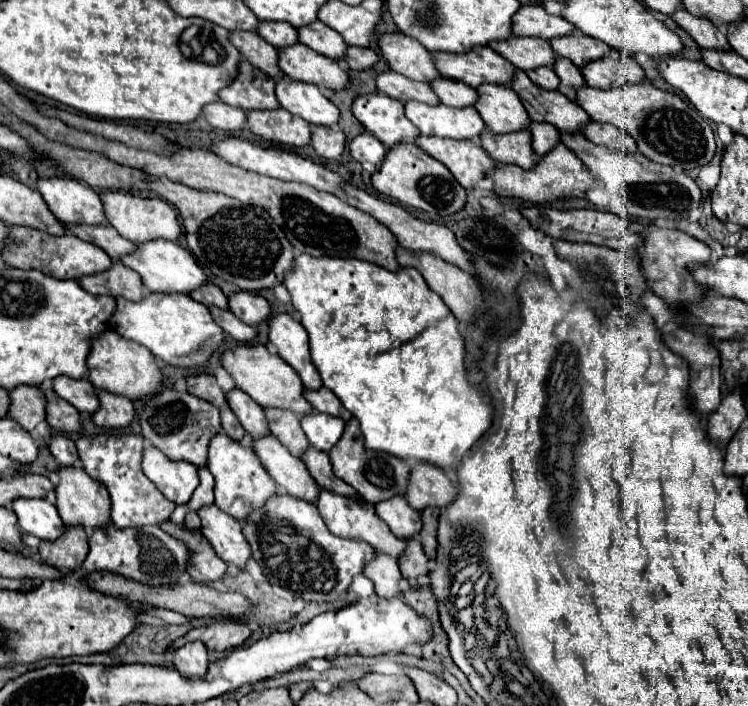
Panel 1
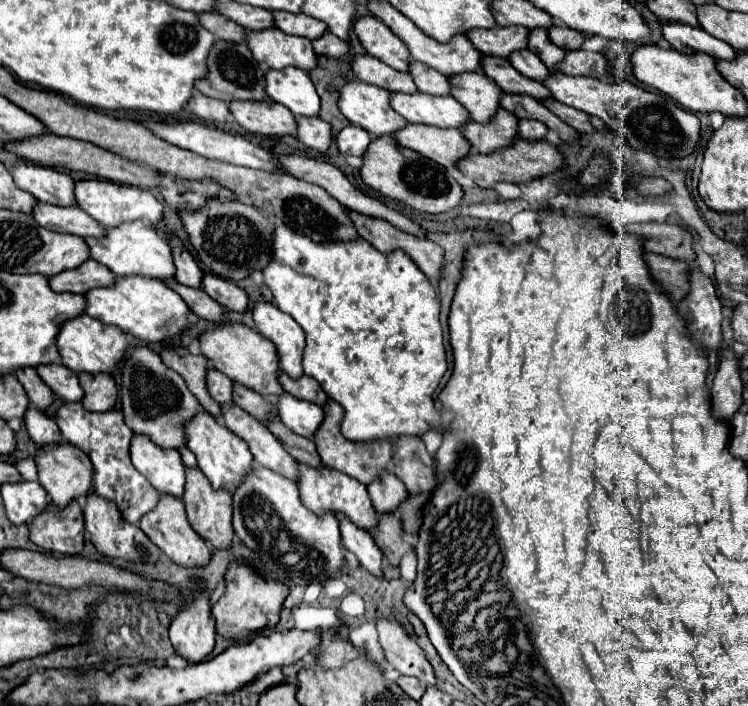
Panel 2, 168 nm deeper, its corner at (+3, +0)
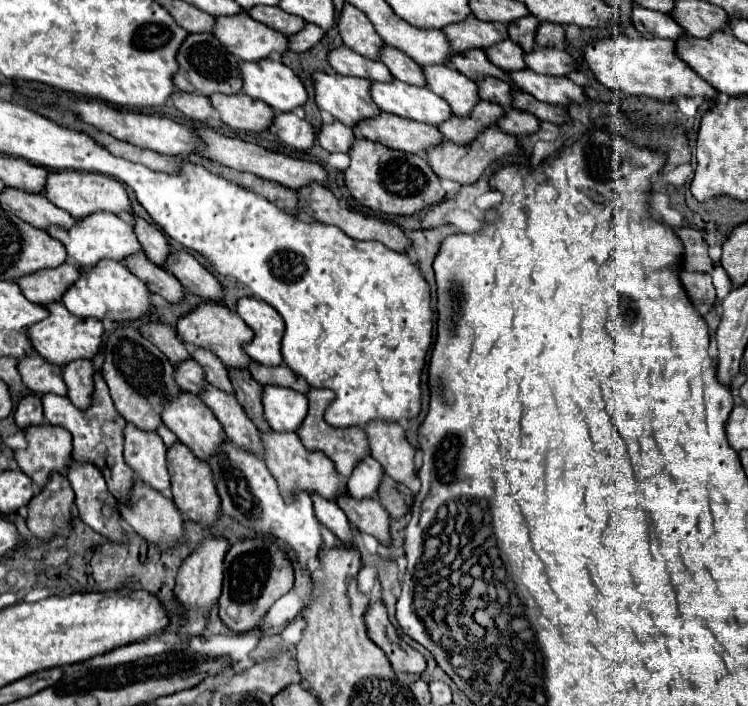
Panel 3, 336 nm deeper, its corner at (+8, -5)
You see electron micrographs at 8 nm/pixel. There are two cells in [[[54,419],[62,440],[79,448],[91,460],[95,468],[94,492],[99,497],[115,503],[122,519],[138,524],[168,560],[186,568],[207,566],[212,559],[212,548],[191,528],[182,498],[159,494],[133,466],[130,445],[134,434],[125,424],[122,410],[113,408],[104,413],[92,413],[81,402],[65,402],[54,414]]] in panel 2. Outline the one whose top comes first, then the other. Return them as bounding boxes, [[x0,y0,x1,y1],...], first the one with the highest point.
[[54,402,160,524],[138,494,212,568]]

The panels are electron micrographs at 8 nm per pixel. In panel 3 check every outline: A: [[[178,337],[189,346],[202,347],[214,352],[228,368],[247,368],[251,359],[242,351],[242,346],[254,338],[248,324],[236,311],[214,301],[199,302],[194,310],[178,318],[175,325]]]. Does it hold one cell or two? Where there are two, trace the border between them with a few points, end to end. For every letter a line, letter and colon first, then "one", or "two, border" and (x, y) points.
A: one

